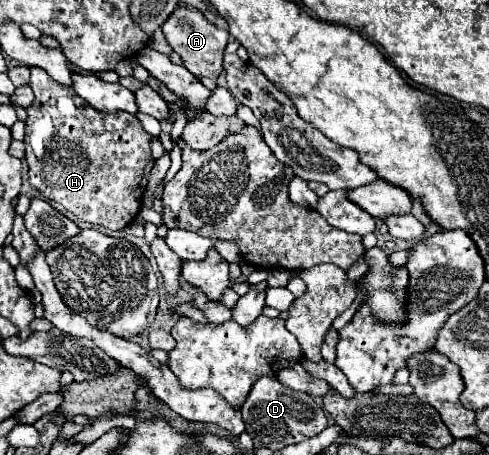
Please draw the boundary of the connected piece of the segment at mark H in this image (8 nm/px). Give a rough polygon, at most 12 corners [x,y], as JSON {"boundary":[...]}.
{"boundary":[[31,68],[29,182],[123,230],[155,164],[137,116]]}

